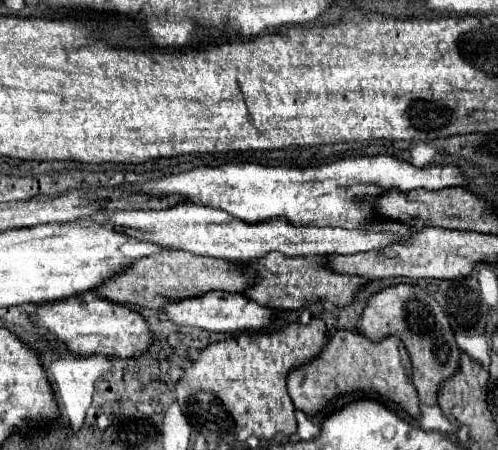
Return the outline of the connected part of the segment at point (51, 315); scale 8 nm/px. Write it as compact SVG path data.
M91 293L69 297L55 303L45 303L31 315L37 327L53 331L69 351L75 355L107 355L107 357L139 357L155 341L145 317L131 307L111 303L107 299L95 299Z

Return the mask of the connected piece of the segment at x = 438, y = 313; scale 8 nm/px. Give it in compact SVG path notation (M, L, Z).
M417 285L387 287L369 297L361 317L361 327L365 337L371 341L379 341L387 335L399 337L403 341L411 357L413 383L419 391L419 399L425 405L435 405L441 383L459 371L459 347L441 305Z

